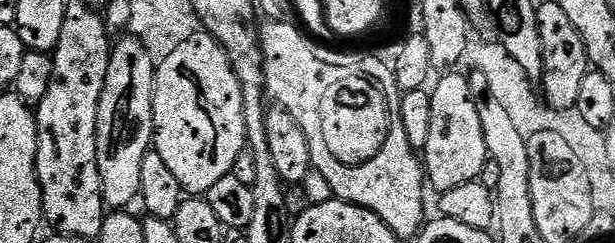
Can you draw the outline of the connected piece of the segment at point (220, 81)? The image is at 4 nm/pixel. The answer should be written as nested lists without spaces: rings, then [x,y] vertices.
[[[205,30],[193,33],[177,50],[158,61],[153,86],[153,151],[161,154],[165,166],[169,166],[184,193],[195,198],[202,197],[216,182],[221,182],[221,178],[236,171],[235,163],[247,148],[242,93],[241,82],[237,82],[237,74],[225,50]]]

